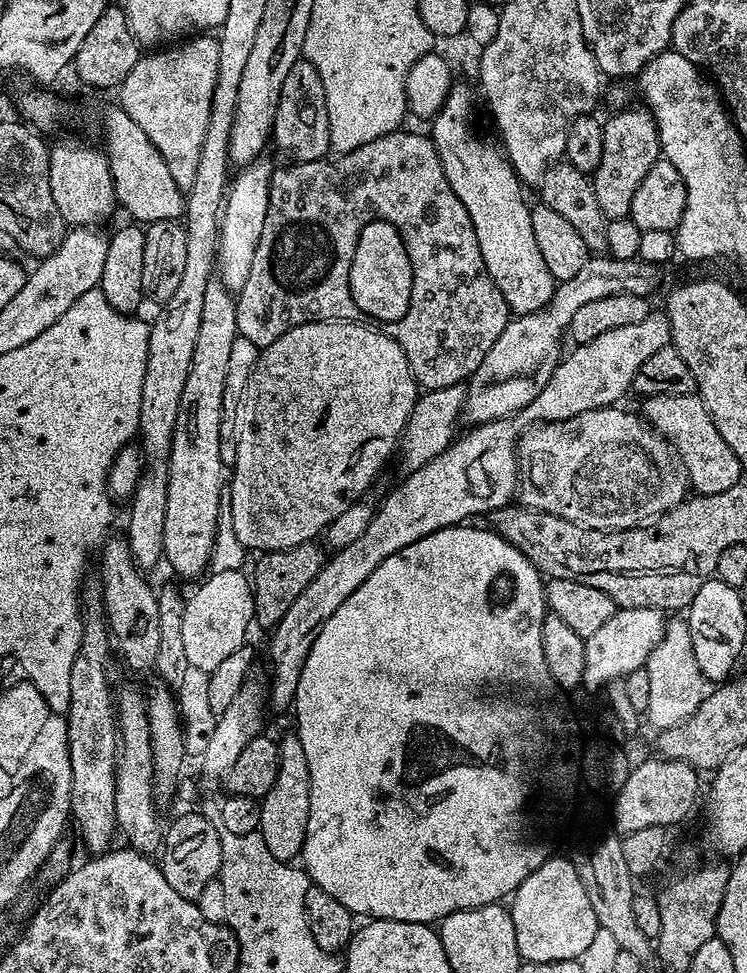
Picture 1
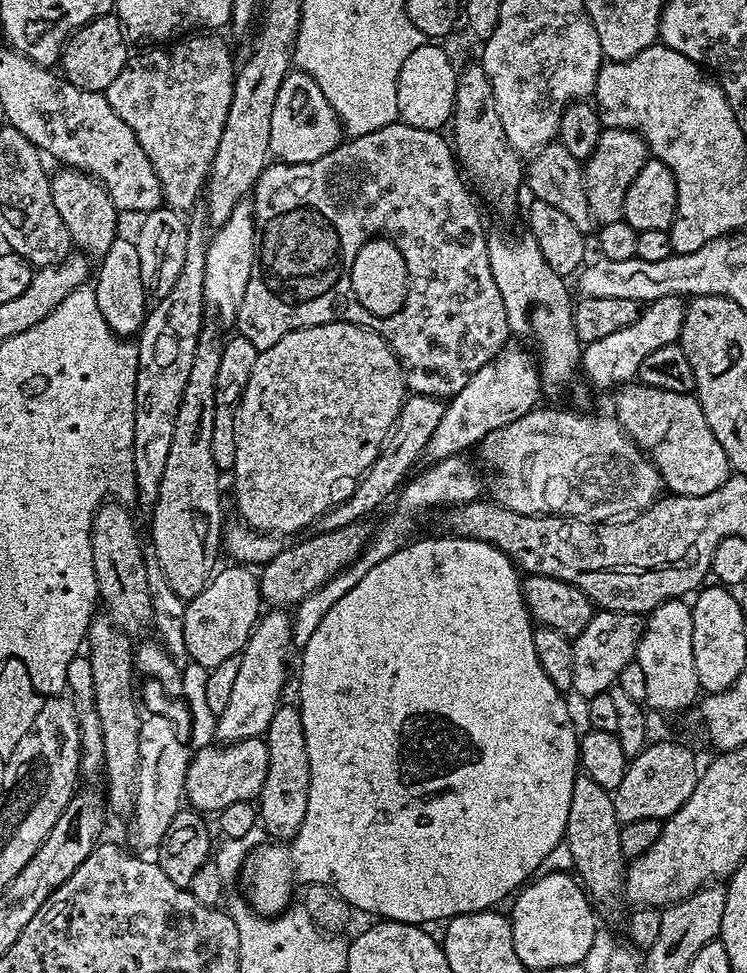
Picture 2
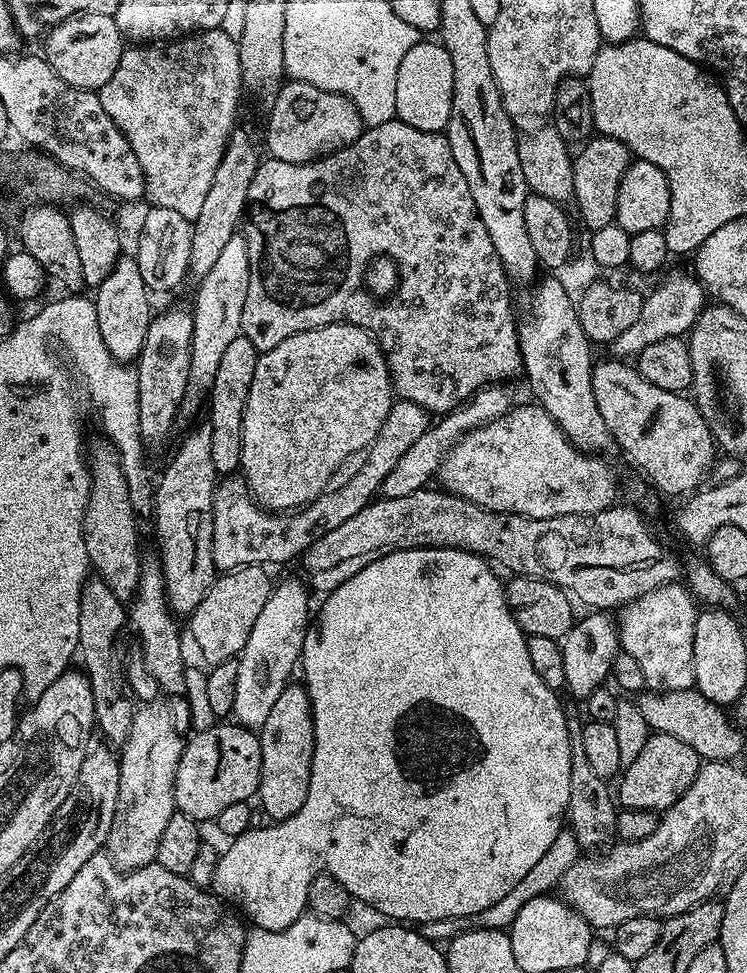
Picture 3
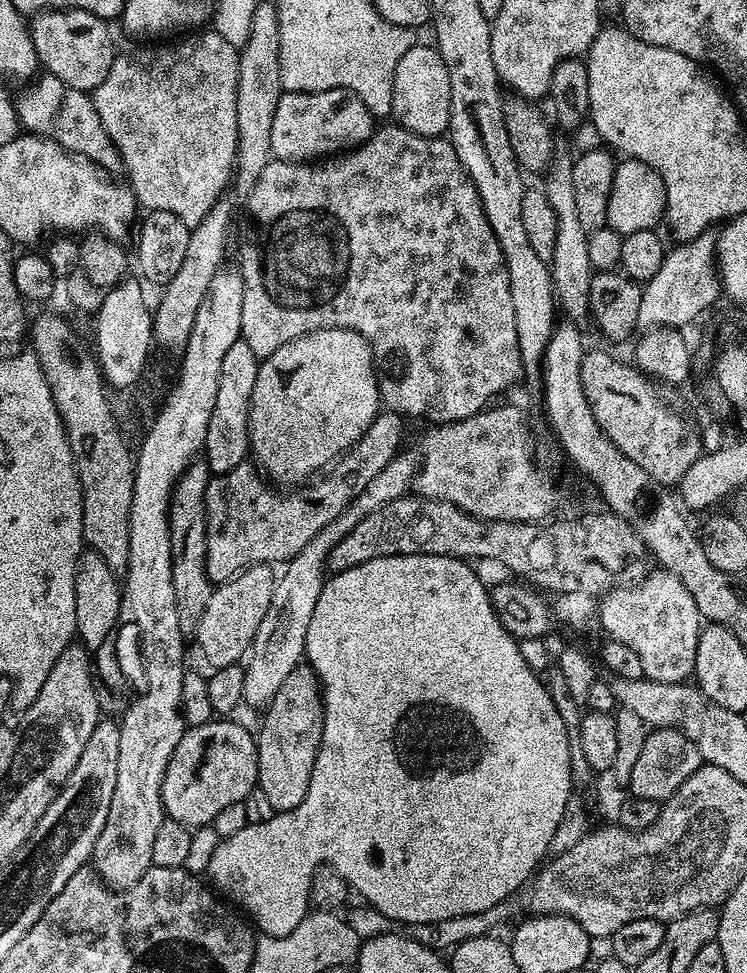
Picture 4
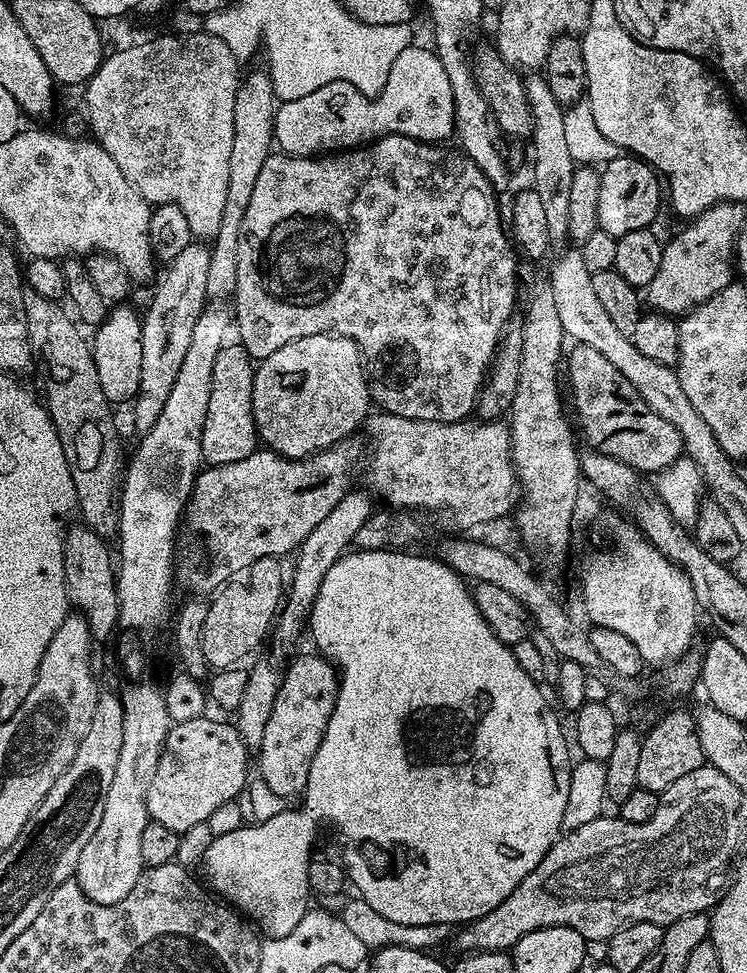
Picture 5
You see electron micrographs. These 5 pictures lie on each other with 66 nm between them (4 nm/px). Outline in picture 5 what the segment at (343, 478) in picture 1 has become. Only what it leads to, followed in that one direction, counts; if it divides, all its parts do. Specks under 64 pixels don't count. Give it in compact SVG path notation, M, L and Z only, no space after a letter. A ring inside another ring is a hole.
M327 332L286 342L282 350L274 350L274 354L259 361L255 370L252 409L259 443L267 451L277 452L287 460L304 460L340 440L348 439L370 415L366 361L357 344L345 336L332 336Z

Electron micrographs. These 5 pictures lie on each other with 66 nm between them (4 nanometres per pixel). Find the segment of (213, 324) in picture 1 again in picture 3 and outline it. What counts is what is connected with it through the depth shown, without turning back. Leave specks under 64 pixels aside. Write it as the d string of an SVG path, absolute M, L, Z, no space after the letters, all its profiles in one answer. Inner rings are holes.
M204 422L181 438L160 481L154 484L156 540L160 543L158 561L164 573L168 604L180 618L191 617L218 575L214 562L214 490L217 483L218 473L210 459L210 426Z

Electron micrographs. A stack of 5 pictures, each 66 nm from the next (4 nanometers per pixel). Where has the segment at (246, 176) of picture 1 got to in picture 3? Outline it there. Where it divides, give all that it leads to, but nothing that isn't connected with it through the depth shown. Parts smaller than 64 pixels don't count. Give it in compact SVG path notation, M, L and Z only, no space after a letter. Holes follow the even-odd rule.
M237 234L226 242L222 254L214 262L210 274L199 277L196 288L196 305L191 305L192 321L192 349L190 350L190 374L188 375L187 395L207 397L212 391L214 374L218 374L218 361L222 359L222 353L234 342L234 338L241 336L240 323L242 322L242 306L246 306L246 290L250 286L250 258L248 257L248 241L243 235Z

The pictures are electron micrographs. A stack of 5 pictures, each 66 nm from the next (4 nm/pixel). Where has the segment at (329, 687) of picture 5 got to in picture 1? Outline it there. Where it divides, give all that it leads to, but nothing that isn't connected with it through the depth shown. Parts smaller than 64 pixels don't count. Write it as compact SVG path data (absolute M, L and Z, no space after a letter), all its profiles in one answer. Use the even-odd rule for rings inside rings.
M294 734L278 744L280 765L278 778L274 778L274 786L260 800L259 833L262 842L266 842L266 850L274 858L292 862L304 851L306 842L306 822L310 822L310 766L306 766L306 754L302 750L302 742Z

